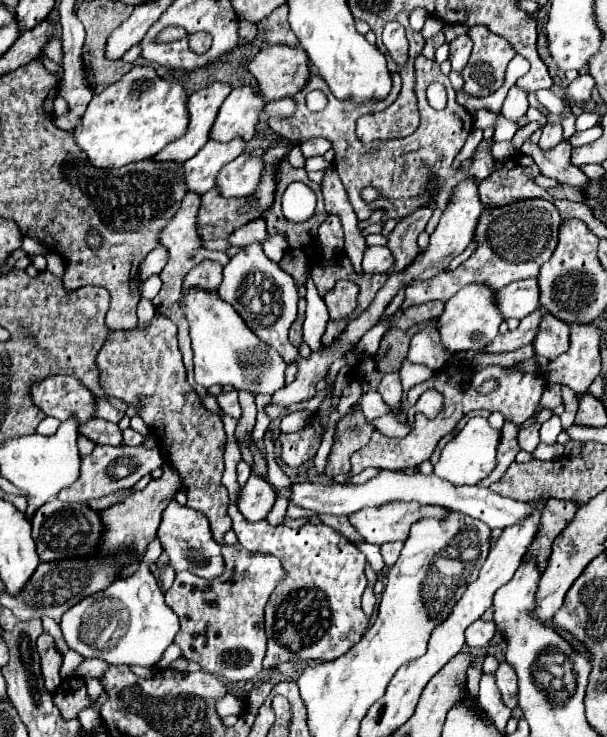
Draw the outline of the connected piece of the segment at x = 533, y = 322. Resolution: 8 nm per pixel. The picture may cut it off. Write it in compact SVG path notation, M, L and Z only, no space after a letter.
M544 308L534 310L532 314L528 314L526 318L520 320L520 326L516 330L498 334L498 338L492 340L492 346L484 346L484 350L478 350L478 352L512 352L512 350L518 350L518 348L530 344L544 312L546 312Z

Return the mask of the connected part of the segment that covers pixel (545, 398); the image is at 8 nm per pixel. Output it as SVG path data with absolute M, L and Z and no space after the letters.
M550 384L550 386L546 386L546 390L544 390L544 394L542 394L542 406L544 408L550 408L550 410L554 410L554 408L558 408L560 404L562 404L562 392L560 392L560 384Z

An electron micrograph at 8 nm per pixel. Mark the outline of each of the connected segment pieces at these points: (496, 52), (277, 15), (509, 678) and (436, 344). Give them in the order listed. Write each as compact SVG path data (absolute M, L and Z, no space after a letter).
M474 26L468 36L474 42L474 50L466 72L462 70L462 78L466 78L464 90L470 96L484 98L502 86L504 70L516 52L504 36L490 32L486 26Z
M288 6L276 8L268 18L264 18L258 24L264 32L266 44L286 44L286 46L298 46L298 38L292 34L292 28L288 26Z
M502 662L494 676L496 676L496 686L502 694L502 702L508 708L516 708L518 706L518 684L516 684L516 672L512 670L512 666Z
M422 328L420 332L414 334L414 338L410 342L410 350L408 350L408 360L410 362L414 362L414 364L426 364L432 370L440 370L452 358L454 356L446 354L446 350L442 352L440 338L438 338L436 330Z

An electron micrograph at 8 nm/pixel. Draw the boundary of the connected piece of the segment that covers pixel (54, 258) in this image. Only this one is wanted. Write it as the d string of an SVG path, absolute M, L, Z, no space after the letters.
M50 252L50 254L46 256L46 260L48 260L48 272L52 272L52 274L58 276L58 278L62 278L62 276L64 276L64 258L60 258L58 254Z

